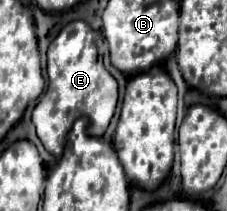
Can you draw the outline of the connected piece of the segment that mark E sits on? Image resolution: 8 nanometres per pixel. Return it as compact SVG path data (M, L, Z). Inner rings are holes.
M72 21L48 47L48 89L44 97L38 99L32 113L32 121L36 125L36 133L44 149L54 157L60 157L60 151L64 151L66 135L76 119L90 119L88 135L102 137L116 111L118 83L106 71L102 55L98 53L104 47L102 43L104 37L100 31L94 31L84 21Z

